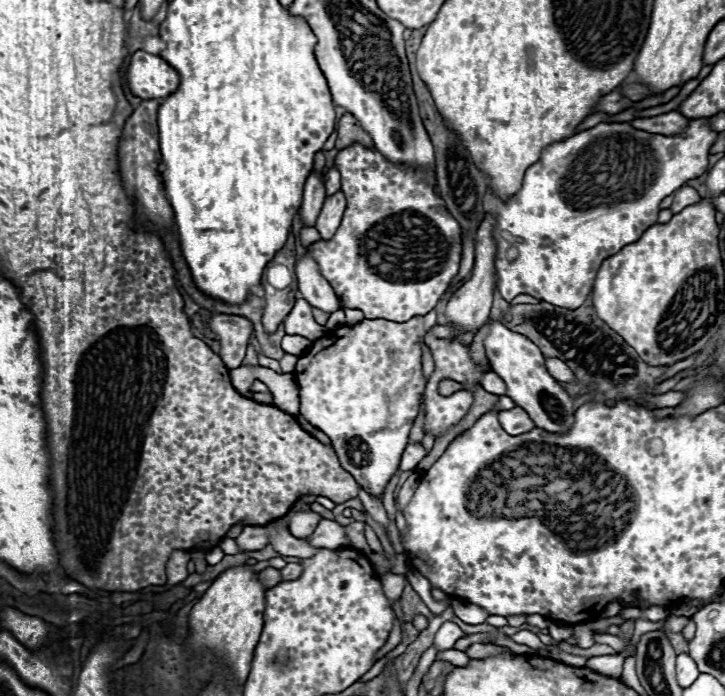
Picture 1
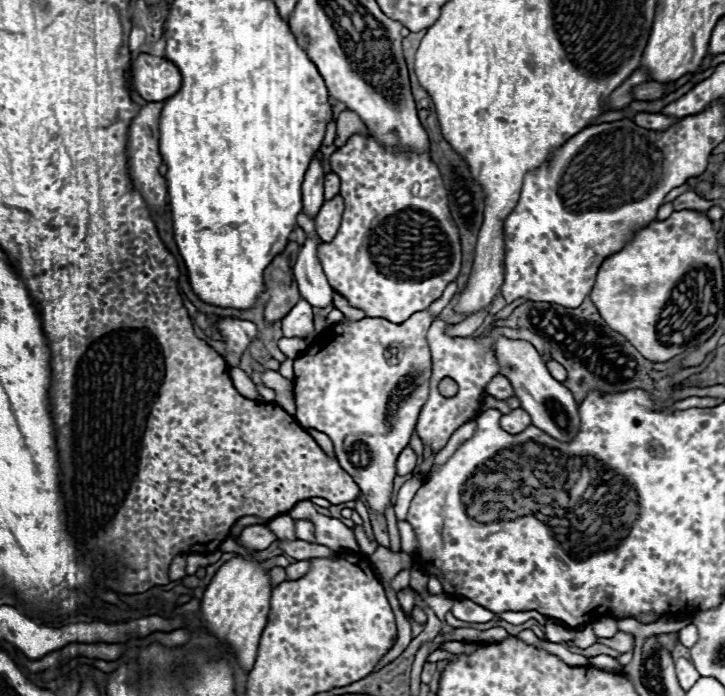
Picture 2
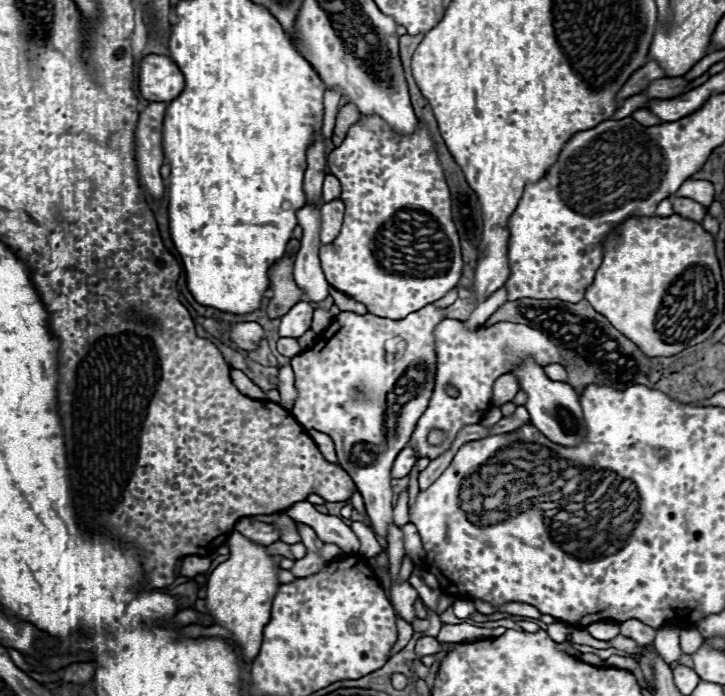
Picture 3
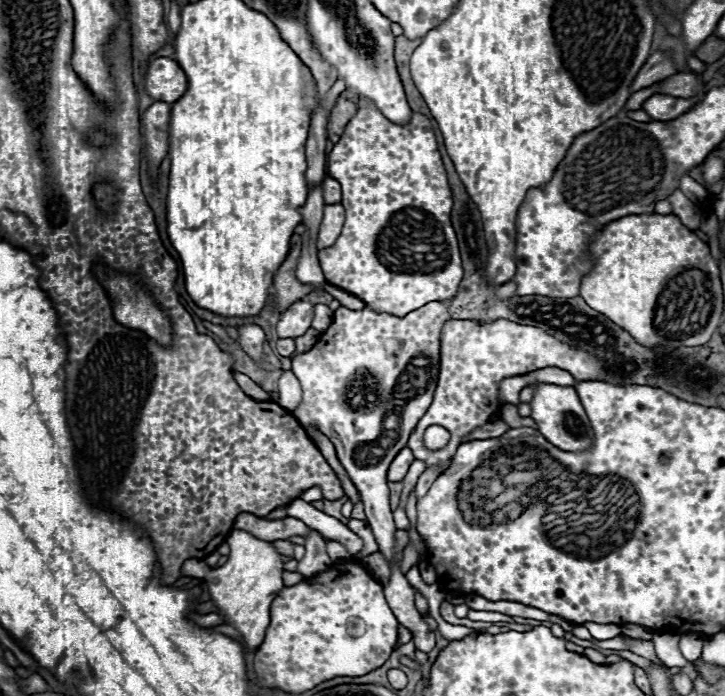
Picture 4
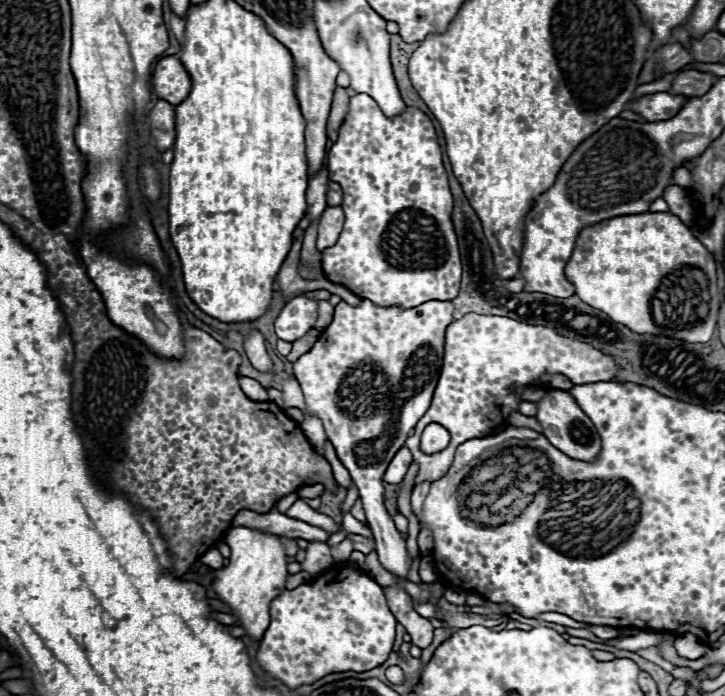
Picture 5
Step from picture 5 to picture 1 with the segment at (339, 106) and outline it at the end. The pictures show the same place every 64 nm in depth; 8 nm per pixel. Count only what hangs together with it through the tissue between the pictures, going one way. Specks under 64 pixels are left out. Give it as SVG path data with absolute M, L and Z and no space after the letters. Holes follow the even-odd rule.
M344 114L338 122L338 140L336 140L336 150L344 150L352 144L362 144L366 148L374 148L370 142L370 136L358 126L358 120L352 114Z

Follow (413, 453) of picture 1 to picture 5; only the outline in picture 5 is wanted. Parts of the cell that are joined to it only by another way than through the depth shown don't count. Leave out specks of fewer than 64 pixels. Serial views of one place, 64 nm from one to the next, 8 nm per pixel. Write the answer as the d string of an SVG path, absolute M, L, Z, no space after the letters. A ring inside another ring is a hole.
M404 446L404 448L398 450L398 454L392 458L392 462L390 462L390 466L388 466L386 474L384 474L384 482L388 482L388 484L400 484L410 464L412 464L412 454L410 454L410 450Z

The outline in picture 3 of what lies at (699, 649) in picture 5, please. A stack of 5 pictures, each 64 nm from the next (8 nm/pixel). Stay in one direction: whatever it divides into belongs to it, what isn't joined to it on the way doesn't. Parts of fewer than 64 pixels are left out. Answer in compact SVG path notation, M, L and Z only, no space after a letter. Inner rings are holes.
M694 626L682 628L680 630L680 648L686 654L694 654L694 650L698 650L698 646L702 644L702 636Z

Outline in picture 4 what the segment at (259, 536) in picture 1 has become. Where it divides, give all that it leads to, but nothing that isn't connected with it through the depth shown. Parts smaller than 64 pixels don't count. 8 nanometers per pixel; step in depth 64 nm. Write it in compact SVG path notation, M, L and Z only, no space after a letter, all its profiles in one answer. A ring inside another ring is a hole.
M240 514L234 522L236 530L244 530L260 540L274 542L274 540L286 540L290 536L306 536L306 530L310 530L304 522L296 518L282 518L282 520L264 520L254 514Z

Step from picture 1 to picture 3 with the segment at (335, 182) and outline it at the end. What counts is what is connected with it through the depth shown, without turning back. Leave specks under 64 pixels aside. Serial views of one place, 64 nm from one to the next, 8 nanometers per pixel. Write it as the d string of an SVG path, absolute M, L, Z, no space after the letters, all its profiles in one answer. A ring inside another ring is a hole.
M326 174L326 178L324 178L324 190L322 190L322 200L330 202L334 198L340 198L340 182L332 174Z

